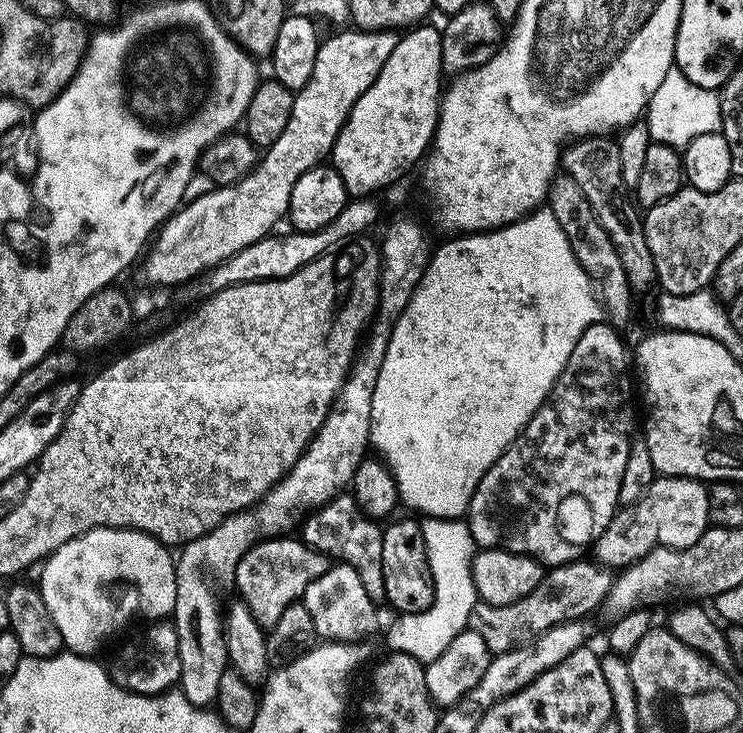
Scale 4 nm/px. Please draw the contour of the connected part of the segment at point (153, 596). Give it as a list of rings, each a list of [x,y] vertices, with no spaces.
[[[92,528],[89,532],[83,532],[78,538],[74,538],[70,542],[62,545],[57,552],[47,557],[45,569],[42,578],[38,581],[38,587],[42,594],[42,602],[46,602],[46,610],[50,610],[50,618],[54,618],[54,622],[58,625],[58,630],[62,633],[64,639],[64,647],[69,653],[91,657],[92,652],[96,652],[104,644],[107,636],[112,636],[136,611],[139,610],[144,616],[152,616],[148,618],[168,618],[172,616],[174,610],[174,602],[176,601],[176,562],[171,552],[160,541],[148,536],[145,532],[138,532],[134,528]]]

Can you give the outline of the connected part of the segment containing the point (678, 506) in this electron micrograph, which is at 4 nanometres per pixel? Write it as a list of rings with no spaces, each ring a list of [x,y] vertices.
[[[657,475],[656,481],[633,504],[625,503],[594,541],[595,563],[608,570],[623,570],[655,548],[689,548],[702,538],[708,522],[708,489],[688,476]]]

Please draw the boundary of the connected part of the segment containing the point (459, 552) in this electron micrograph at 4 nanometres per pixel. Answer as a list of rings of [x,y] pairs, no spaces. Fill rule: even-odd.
[[[425,517],[420,525],[423,541],[426,542],[427,565],[430,566],[435,588],[434,602],[424,611],[401,613],[389,628],[386,642],[389,651],[410,654],[420,663],[427,664],[436,660],[450,646],[450,642],[467,629],[470,612],[480,599],[472,574],[476,543],[467,521]]]

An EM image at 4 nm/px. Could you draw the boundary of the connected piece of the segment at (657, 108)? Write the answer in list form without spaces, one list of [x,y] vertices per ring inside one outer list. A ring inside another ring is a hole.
[[[673,66],[662,78],[662,86],[654,90],[654,94],[648,100],[646,109],[646,121],[648,120],[648,132],[653,141],[658,144],[669,144],[674,149],[683,150],[692,139],[699,135],[720,132],[720,98],[711,88],[694,86],[686,74],[682,74],[679,68]]]

